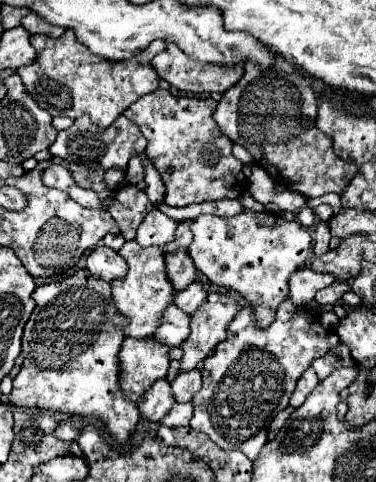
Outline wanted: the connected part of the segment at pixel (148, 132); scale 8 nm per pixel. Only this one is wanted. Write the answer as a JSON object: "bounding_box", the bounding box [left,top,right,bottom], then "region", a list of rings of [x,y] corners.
{"bounding_box":[124,88,248,208],"region":[[[158,88],[158,90],[154,90],[152,94],[142,96],[140,100],[136,100],[136,102],[132,104],[132,108],[128,108],[128,110],[124,112],[124,116],[126,116],[128,120],[132,120],[132,122],[136,122],[136,124],[138,124],[140,132],[142,132],[142,134],[144,134],[144,138],[148,140],[148,146],[146,146],[146,152],[144,152],[144,154],[148,156],[148,160],[154,164],[154,168],[156,168],[156,170],[158,170],[158,174],[162,176],[162,182],[164,182],[164,186],[166,186],[166,196],[164,196],[164,202],[166,202],[168,206],[178,206],[178,208],[182,208],[182,206],[200,204],[200,202],[206,202],[206,200],[240,198],[240,196],[248,190],[248,180],[246,180],[246,176],[242,174],[242,162],[240,162],[240,160],[236,160],[236,158],[232,156],[232,140],[230,140],[230,138],[226,138],[226,136],[220,132],[218,124],[216,124],[216,122],[214,122],[214,118],[212,118],[214,108],[216,108],[216,102],[214,102],[212,98],[200,100],[200,98],[194,98],[194,96],[172,96],[168,90]]]}

